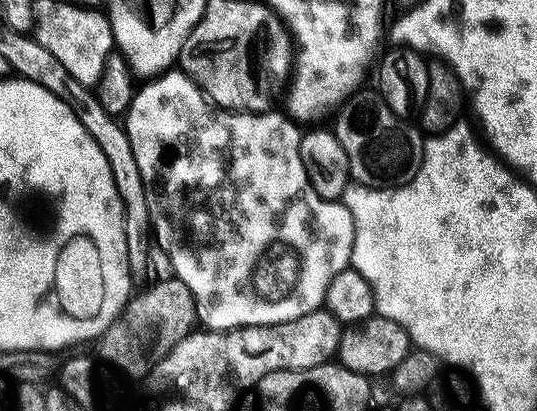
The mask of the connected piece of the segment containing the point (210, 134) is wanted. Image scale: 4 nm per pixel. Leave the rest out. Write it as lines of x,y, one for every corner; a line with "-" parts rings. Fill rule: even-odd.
169,71
161,73
159,77
153,77
147,83
141,84
132,97
122,124
128,132
130,147
133,148
134,159
137,160
138,171
141,172
142,183
145,187
145,195
148,204
152,207
164,205
161,213
151,214
151,232
154,234
155,244
167,249
172,260
172,272
175,277
186,287
190,287
190,293
194,295
198,321
205,330
209,329
241,329
243,325
277,325
298,319
310,311
321,308
326,295
326,287
330,287
330,279
338,275
338,271
349,268
354,247
354,219
350,211
340,201
327,201
318,195
310,187
310,179
306,175
306,167
302,167
302,155
300,154
300,138
302,129
297,122
289,119
283,112
269,111
267,113
233,113
226,109
217,109
200,88
190,80
183,71
-
203,177
217,177
220,186
216,193
220,196
220,206
216,214
211,217
208,213
200,213
192,221
192,242
189,245
180,245
180,237
176,233
168,233
172,229
172,221
176,221
183,211
184,205
176,197
168,197
164,189
160,189
160,181
169,181
172,185
196,185

